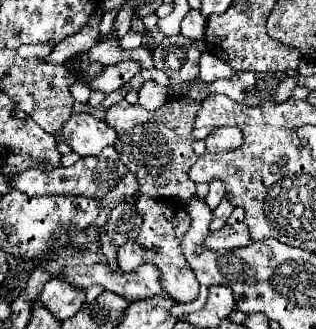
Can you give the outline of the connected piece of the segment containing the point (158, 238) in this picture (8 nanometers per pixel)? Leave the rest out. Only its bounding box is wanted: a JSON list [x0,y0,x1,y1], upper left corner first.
[118,194,198,302]

